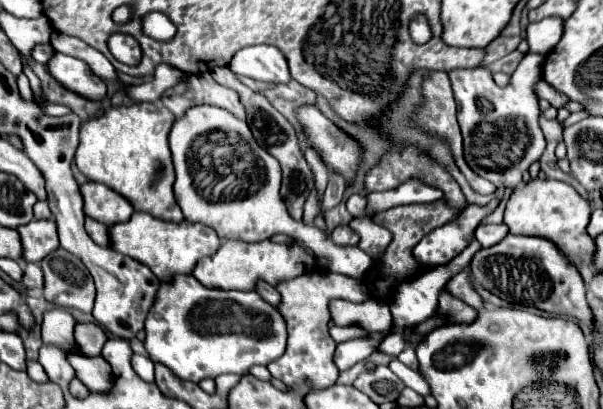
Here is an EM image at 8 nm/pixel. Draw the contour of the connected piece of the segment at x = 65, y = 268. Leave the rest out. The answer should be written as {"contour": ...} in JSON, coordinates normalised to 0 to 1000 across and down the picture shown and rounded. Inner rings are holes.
{"contour":[[[95,606],[68,636],[75,670],[71,724],[101,753],[128,753],[134,763],[154,758],[158,694],[141,645],[118,616]]]}

